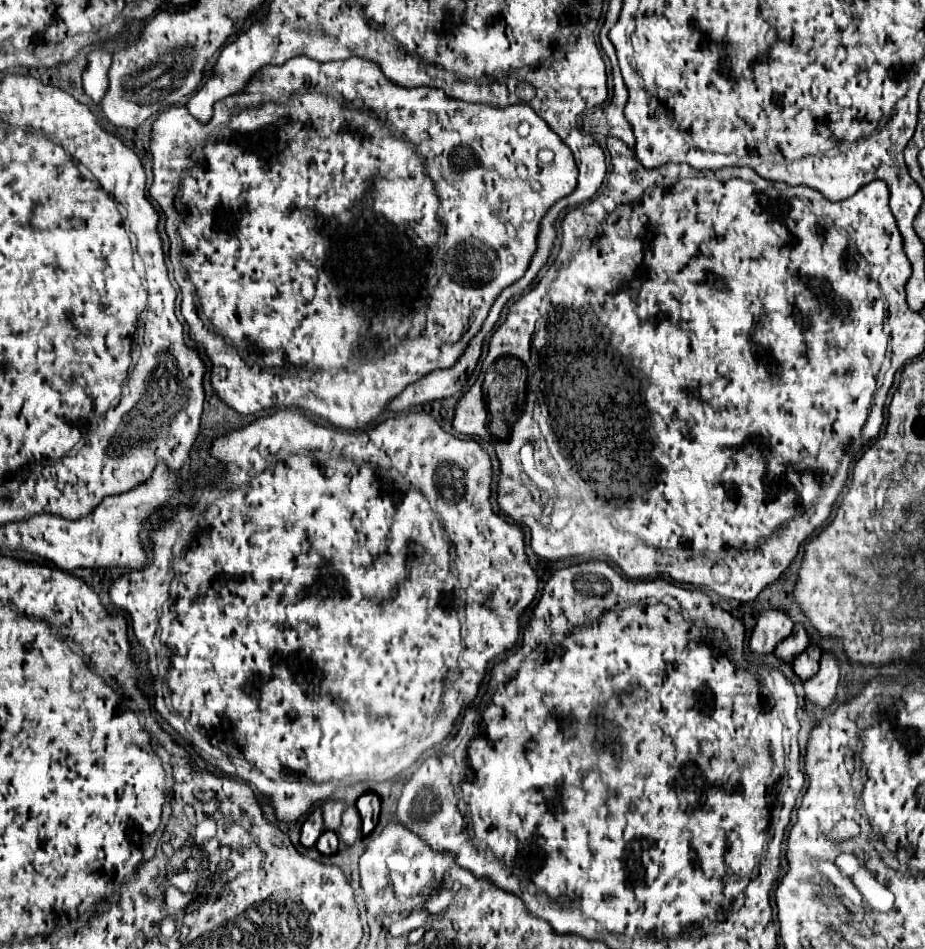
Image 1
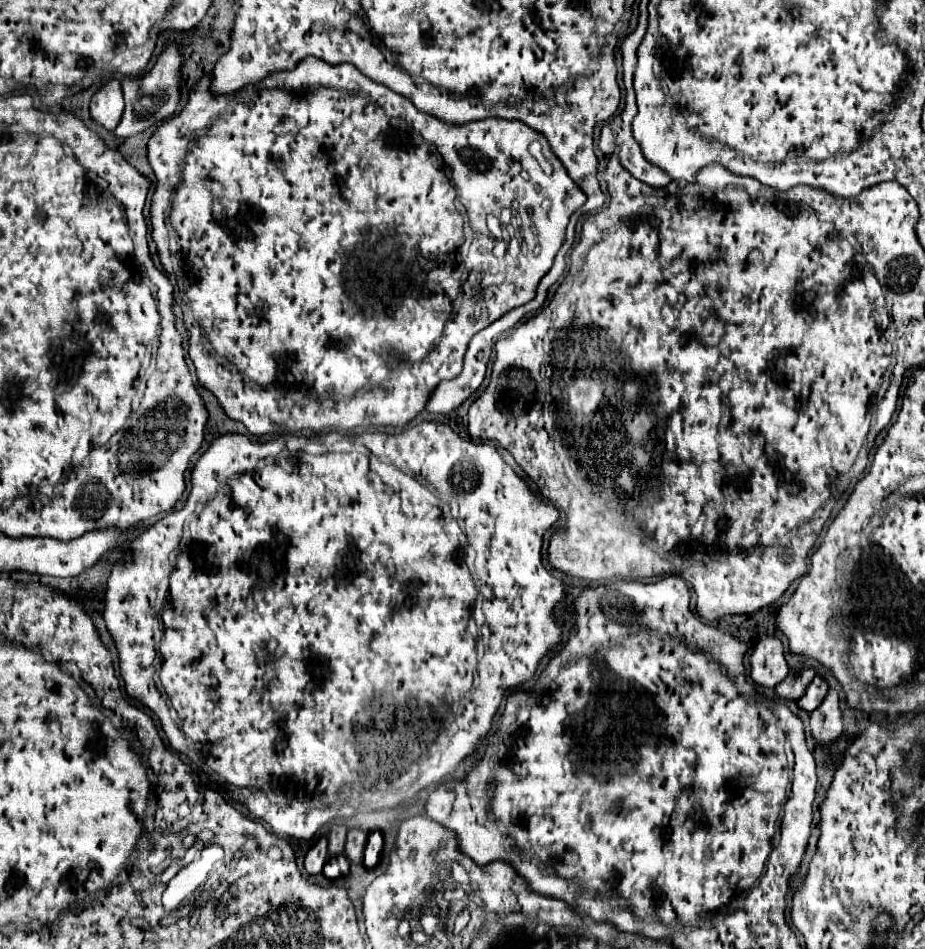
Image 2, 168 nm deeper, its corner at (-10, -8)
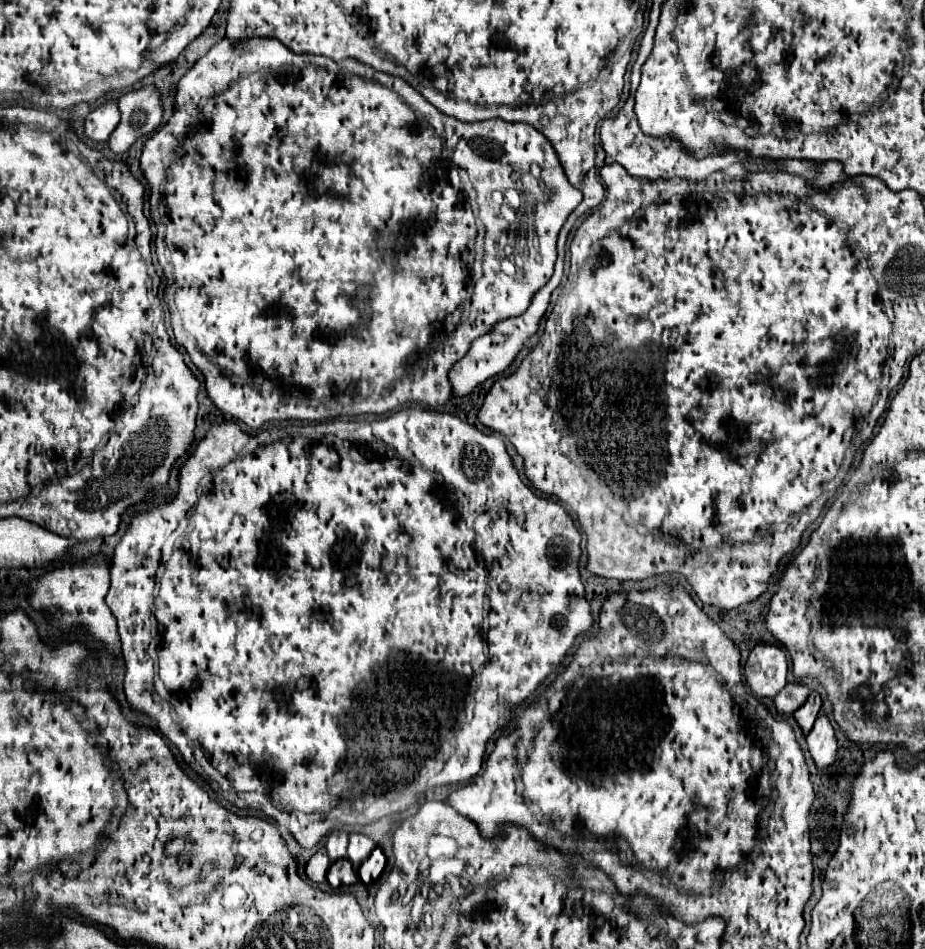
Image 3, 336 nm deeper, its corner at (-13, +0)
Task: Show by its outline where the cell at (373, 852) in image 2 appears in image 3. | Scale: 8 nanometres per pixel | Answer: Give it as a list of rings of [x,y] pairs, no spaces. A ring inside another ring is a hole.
[[[376,847],[376,849],[372,851],[372,855],[366,859],[366,863],[362,863],[360,869],[358,869],[360,881],[362,881],[364,885],[372,885],[372,883],[380,877],[384,865],[386,865],[386,857],[384,857],[382,849]]]

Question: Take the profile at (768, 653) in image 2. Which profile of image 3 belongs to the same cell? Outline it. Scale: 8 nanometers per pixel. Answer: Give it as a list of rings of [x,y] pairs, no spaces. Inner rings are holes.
[[[756,645],[744,665],[748,687],[764,699],[774,699],[786,685],[788,661],[776,645]]]

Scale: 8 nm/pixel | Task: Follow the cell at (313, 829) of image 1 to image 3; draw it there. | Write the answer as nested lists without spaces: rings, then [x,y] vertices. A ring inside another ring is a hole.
[[[320,847],[318,853],[308,861],[306,865],[306,875],[312,883],[322,883],[326,879],[326,871],[330,867],[330,859],[326,855],[326,849]]]

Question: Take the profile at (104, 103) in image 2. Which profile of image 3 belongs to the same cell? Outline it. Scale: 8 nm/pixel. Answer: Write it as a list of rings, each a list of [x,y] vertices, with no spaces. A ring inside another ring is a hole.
[[[110,101],[102,105],[100,109],[94,109],[86,121],[84,121],[84,135],[94,141],[94,143],[104,143],[108,141],[110,133],[116,129],[120,121],[120,111],[116,101]]]

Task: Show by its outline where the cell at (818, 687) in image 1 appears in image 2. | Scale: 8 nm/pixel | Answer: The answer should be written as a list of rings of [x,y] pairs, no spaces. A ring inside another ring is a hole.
[[[831,689],[823,703],[811,711],[811,733],[817,741],[825,743],[837,739],[843,731],[843,713],[839,707],[839,693]]]

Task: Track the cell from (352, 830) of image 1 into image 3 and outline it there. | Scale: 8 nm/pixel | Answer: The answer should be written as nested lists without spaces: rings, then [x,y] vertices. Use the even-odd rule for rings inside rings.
[[[350,833],[350,843],[348,843],[348,859],[352,863],[354,869],[358,869],[362,865],[364,859],[370,857],[370,853],[376,849],[374,841],[368,839],[362,833]]]

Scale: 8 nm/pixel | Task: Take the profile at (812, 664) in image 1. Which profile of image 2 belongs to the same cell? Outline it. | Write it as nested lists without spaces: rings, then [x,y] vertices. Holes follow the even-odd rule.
[[[815,675],[815,679],[809,683],[805,695],[797,701],[799,707],[807,709],[807,711],[813,711],[815,707],[819,707],[819,703],[823,701],[823,697],[827,695],[829,687],[827,687],[827,681],[821,677],[821,675]]]

